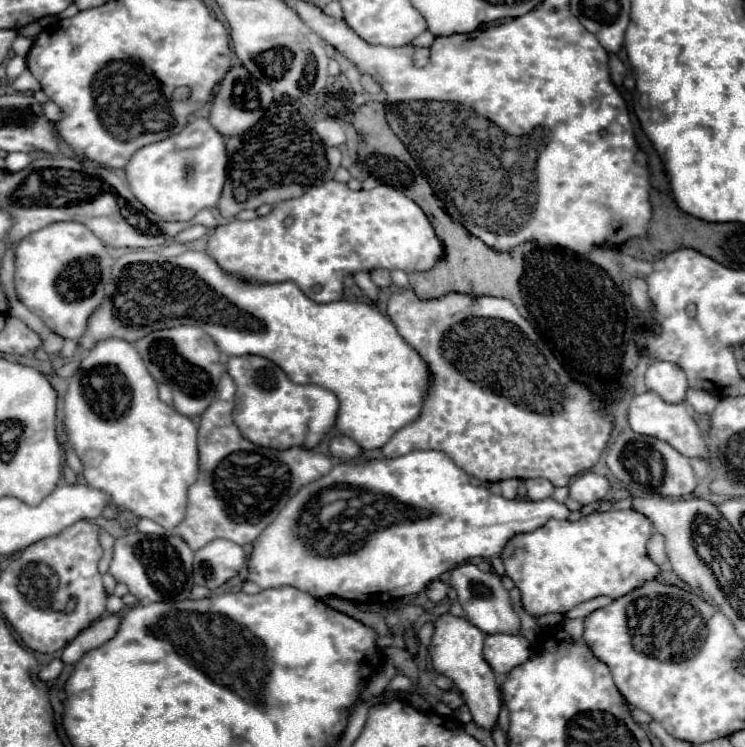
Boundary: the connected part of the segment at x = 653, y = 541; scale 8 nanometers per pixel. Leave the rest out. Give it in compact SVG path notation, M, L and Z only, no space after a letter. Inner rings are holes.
M653 533L649 543L647 543L647 553L649 557L661 565L661 567L667 567L667 555L665 555L665 537L659 535L659 533Z

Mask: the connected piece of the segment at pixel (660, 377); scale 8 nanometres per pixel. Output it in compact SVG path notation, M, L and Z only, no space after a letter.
M655 361L649 365L645 373L645 385L665 403L683 403L689 389L685 371L679 365L667 361Z

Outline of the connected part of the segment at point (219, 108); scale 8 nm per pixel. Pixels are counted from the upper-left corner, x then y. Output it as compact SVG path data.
M233 67L227 71L227 75L223 77L223 81L217 89L217 95L215 95L213 107L211 107L209 123L223 137L237 137L237 135L247 133L251 127L255 127L271 103L273 103L273 91L269 85L263 85L263 81L255 81L247 73L247 69Z

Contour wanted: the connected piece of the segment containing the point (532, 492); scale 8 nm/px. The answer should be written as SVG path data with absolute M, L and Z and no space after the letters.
M527 479L525 481L525 487L527 487L527 495L531 501L539 501L539 499L547 499L553 495L555 487L551 481L547 479Z

